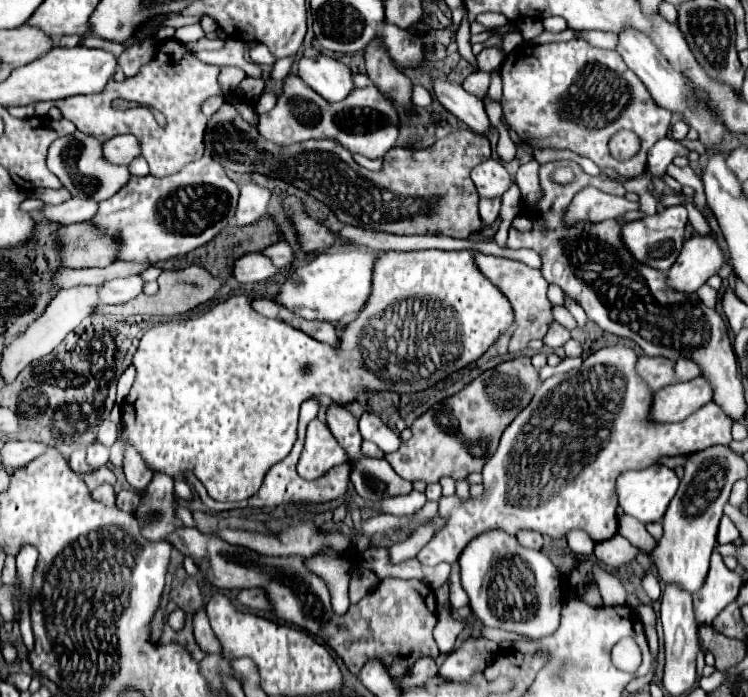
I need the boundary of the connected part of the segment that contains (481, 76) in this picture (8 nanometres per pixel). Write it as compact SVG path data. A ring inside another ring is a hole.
M475 70L473 74L469 74L465 80L463 80L463 88L467 92L471 92L473 96L481 98L485 96L487 88L489 88L489 82L491 82L491 72L483 72L483 70Z

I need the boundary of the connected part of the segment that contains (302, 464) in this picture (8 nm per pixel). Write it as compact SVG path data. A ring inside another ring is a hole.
M312 420L306 429L305 448L301 452L297 472L305 480L315 480L329 468L347 462L347 454L335 442L327 424Z

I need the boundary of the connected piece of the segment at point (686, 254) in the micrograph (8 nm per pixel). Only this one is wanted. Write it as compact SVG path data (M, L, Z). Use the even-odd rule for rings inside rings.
M695 234L685 242L677 262L667 272L667 284L679 292L697 292L729 260L731 254L719 246L715 234Z

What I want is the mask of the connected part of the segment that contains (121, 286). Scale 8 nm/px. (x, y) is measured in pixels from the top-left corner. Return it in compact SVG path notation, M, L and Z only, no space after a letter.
M127 276L119 280L109 280L99 290L101 304L123 304L143 292L145 280L141 276Z

